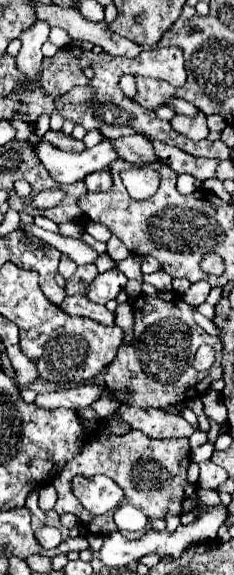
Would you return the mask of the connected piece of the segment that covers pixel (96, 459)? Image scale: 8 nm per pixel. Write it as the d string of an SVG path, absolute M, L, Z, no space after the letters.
M130 430L124 436L116 436L116 434L102 434L102 438L90 438L88 444L84 446L84 450L72 460L68 462L68 466L64 466L64 470L54 478L52 486L58 492L58 502L54 506L54 510L58 514L74 514L78 516L78 520L82 522L82 526L86 530L90 530L92 534L108 534L117 530L114 524L114 510L106 512L104 516L92 516L74 496L72 492L72 478L76 474L80 476L96 476L96 474L104 474L110 476L122 490L124 490L124 500L122 504L130 504L136 506L138 510L142 510L148 518L144 530L140 532L122 532L128 540L132 538L140 538L142 534L146 534L152 528L152 522L156 518L168 518L168 516L180 516L186 512L194 512L196 516L202 514L204 510L208 510L208 506L204 506L200 502L200 496L196 494L196 484L188 482L188 466L190 466L190 446L188 446L188 438L168 438L168 440L154 440L154 438L146 438L146 434L140 434L138 430Z

